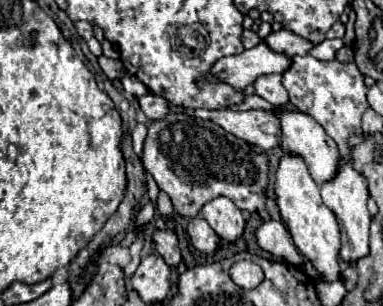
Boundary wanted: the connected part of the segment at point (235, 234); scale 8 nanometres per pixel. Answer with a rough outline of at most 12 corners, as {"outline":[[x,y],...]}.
{"outline":[[218,196],[202,206],[202,218],[224,240],[244,232],[242,210]]}

